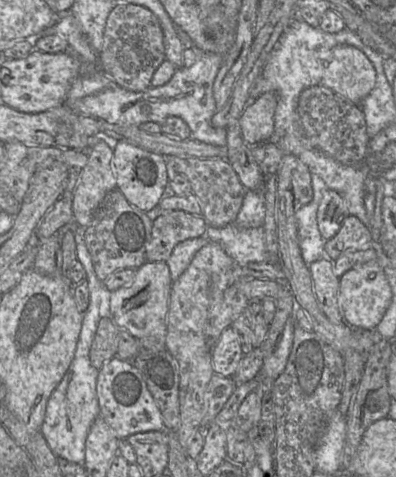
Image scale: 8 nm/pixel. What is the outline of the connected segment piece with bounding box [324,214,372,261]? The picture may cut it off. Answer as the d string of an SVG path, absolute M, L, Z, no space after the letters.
M350 214L344 219L338 233L325 241L324 249L327 257L334 261L348 249L360 249L371 244L370 228Z

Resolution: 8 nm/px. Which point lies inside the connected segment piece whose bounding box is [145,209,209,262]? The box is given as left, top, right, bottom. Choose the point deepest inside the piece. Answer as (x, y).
(170, 228)

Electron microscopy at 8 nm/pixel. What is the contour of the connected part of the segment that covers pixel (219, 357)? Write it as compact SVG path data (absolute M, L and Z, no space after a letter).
M231 327L226 328L212 351L212 367L215 373L232 377L243 358L241 340Z

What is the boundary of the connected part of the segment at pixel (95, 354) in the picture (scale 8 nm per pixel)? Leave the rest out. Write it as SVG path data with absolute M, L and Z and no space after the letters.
M102 317L97 325L91 349L91 364L98 370L117 356L119 328L111 317Z

